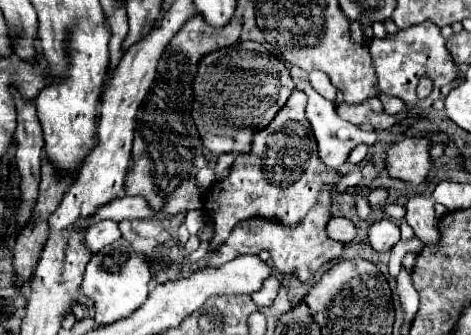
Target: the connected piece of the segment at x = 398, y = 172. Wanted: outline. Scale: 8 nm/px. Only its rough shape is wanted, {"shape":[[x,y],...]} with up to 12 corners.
{"shape":[[426,135],[394,143],[390,177],[420,185],[434,167]]}

